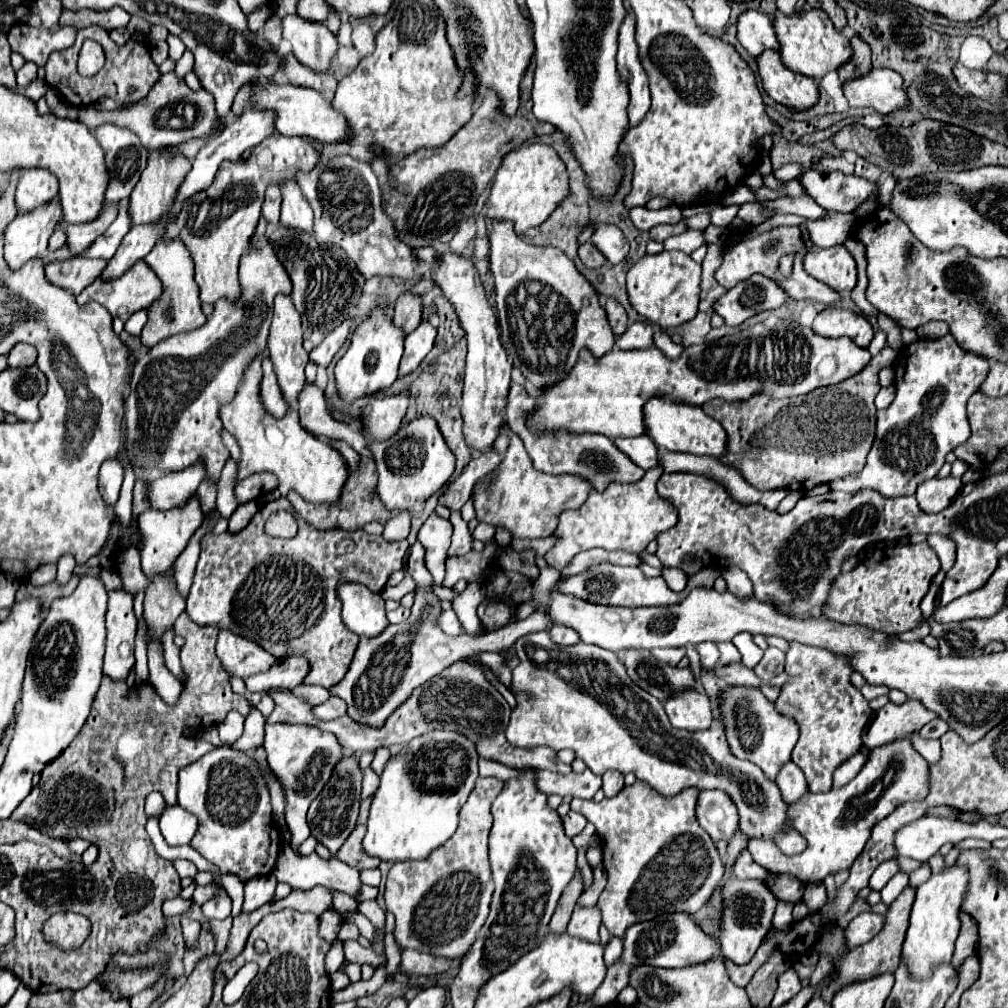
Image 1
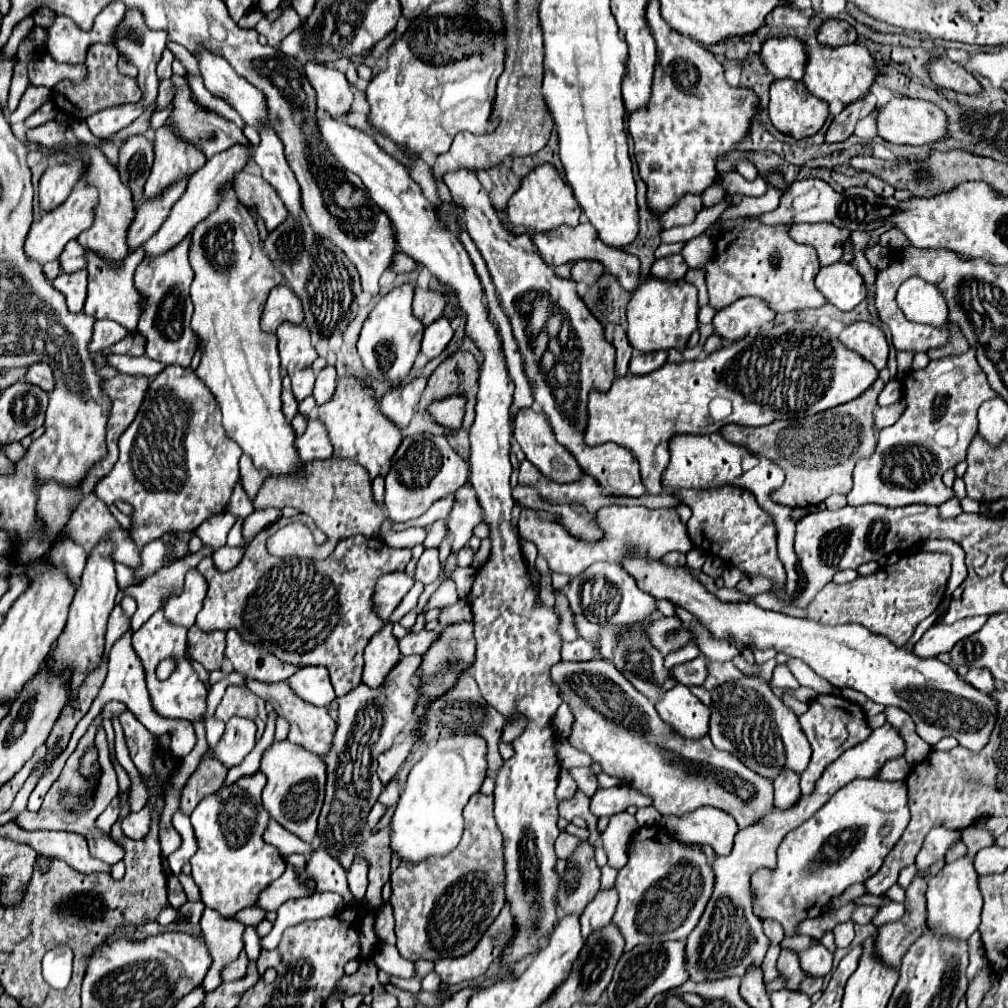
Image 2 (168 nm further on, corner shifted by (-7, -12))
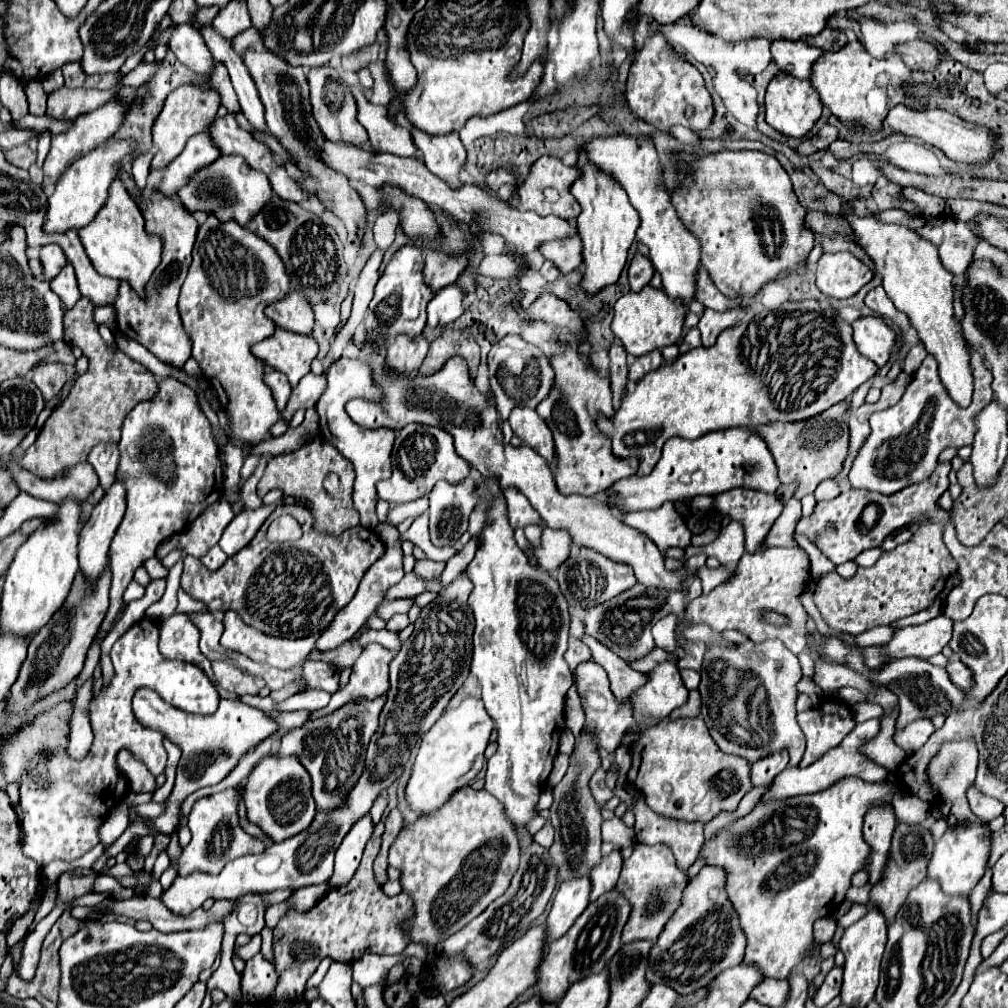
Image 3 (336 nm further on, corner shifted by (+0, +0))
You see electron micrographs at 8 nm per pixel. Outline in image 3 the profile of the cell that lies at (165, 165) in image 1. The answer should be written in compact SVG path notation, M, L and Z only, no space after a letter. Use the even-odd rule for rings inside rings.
M181 85L173 93L169 93L161 113L157 115L157 119L153 123L153 131L151 131L153 145L157 147L157 153L151 163L151 171L163 169L165 165L169 165L183 151L185 143L193 135L201 133L203 127L207 125L207 121L217 115L217 107L219 107L219 95L215 91L201 91L195 85Z

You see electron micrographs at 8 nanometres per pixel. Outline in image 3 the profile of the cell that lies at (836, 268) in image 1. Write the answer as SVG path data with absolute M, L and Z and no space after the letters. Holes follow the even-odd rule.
M825 253L817 263L817 287L833 299L853 297L873 271L851 253Z

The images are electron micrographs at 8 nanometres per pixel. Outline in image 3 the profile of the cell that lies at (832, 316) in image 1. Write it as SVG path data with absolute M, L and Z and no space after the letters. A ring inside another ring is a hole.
M861 317L851 323L853 327L853 341L861 355L869 357L883 367L889 359L891 347L895 343L895 333L881 317Z

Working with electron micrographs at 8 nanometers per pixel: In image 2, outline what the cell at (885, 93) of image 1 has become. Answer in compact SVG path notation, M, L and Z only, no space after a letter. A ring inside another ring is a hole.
M892 99L878 111L878 135L894 145L932 145L948 137L946 113L934 103L920 99Z

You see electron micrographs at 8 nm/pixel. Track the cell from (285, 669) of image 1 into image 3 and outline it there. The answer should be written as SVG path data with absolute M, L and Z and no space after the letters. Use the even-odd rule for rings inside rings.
M305 659L301 665L301 677L309 689L323 689L327 693L335 693L339 689L339 669L325 661Z

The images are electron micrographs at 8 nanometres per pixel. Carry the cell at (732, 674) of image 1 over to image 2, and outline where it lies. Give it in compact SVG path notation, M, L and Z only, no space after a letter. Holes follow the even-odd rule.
M708 661L708 677L704 681L704 687L710 691L722 683L728 681L736 681L738 677L742 677L742 673L728 661L728 663L716 663L716 661Z

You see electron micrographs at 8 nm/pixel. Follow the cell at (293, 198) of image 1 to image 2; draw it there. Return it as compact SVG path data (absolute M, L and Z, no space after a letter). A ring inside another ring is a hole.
M260 129L260 145L254 153L256 165L262 169L262 177L278 191L286 209L302 219L302 201L300 201L300 185L294 173L288 169L284 159L284 145L274 133L274 129Z

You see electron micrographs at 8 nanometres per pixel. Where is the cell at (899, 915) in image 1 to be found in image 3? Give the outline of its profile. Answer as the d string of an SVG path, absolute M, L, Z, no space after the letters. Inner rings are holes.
M899 823L895 833L893 833L893 847L891 847L891 861L885 869L883 879L871 889L871 905L879 907L879 911L885 915L887 923L895 921L895 915L903 901L907 899L909 891L915 889L923 879L925 879L925 867L927 859L931 857L933 851L933 837L931 831L923 825L907 825Z

